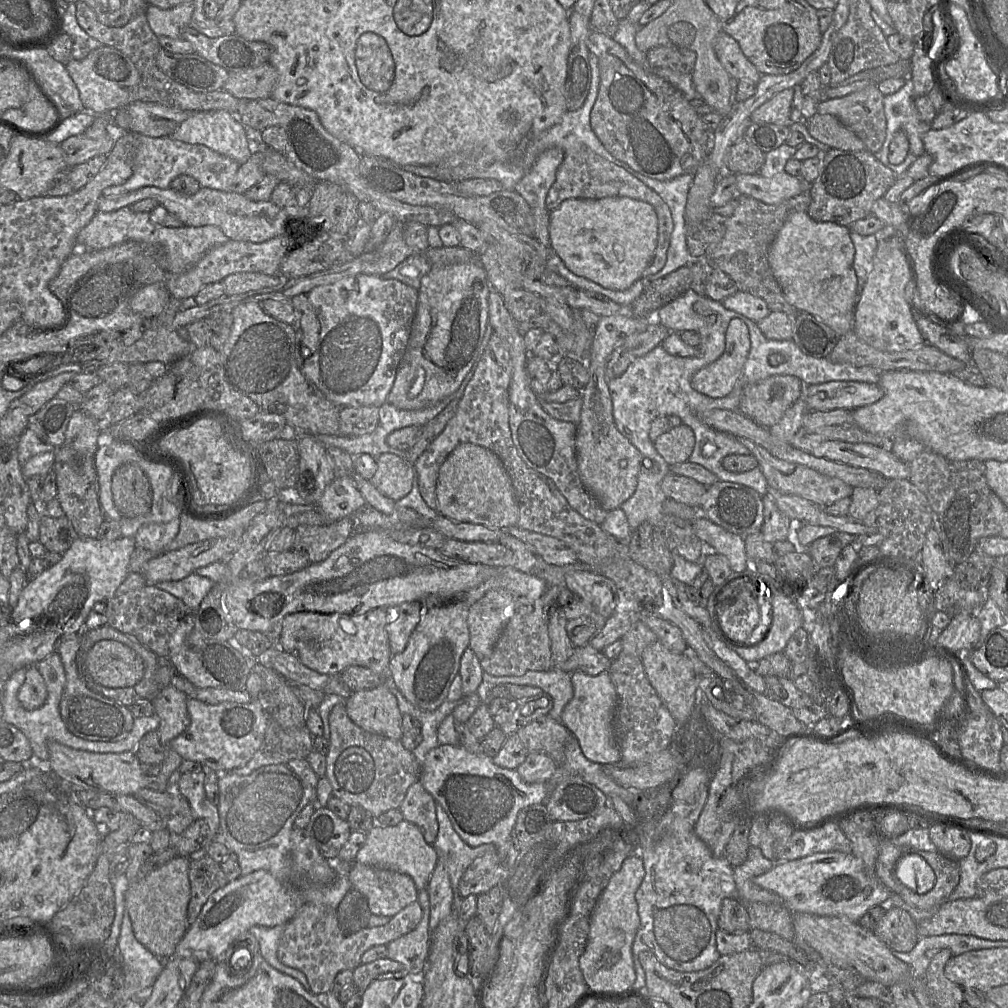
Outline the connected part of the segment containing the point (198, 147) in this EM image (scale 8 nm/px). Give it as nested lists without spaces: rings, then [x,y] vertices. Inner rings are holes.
[[[137,135],[137,152],[131,176],[123,183],[110,186],[102,191],[102,197],[114,198],[142,187],[167,189],[179,175],[193,177],[201,187],[229,192],[239,163],[201,144],[189,144],[172,137],[148,137]]]

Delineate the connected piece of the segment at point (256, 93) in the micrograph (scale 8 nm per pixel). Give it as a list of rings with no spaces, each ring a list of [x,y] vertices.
[[[270,63],[231,70],[223,90],[239,99],[264,99],[272,95],[278,74]]]

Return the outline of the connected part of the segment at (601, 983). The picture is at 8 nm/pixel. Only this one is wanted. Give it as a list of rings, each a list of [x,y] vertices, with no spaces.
[[[632,854],[613,874],[600,894],[592,911],[591,924],[585,950],[579,958],[579,967],[589,990],[624,994],[632,991],[636,973],[632,956],[632,944],[640,927],[635,893],[645,876],[643,861]]]

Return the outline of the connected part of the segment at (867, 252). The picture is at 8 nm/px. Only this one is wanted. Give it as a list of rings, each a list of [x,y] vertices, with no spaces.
[[[884,226],[883,229],[872,235],[860,235],[850,231],[850,238],[855,247],[854,270],[858,282],[858,296],[874,266],[874,257],[878,243],[892,235],[902,235],[904,228]]]

